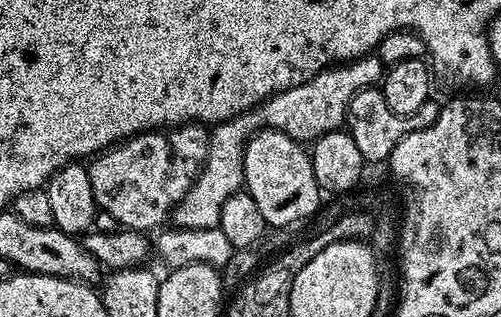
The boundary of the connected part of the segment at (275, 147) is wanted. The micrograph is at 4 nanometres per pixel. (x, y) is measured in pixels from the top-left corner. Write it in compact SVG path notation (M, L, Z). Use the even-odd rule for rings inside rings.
M261 127L254 132L245 144L245 183L244 188L259 206L266 226L293 225L305 221L321 205L323 190L317 186L313 158L306 146L293 141L283 131Z

